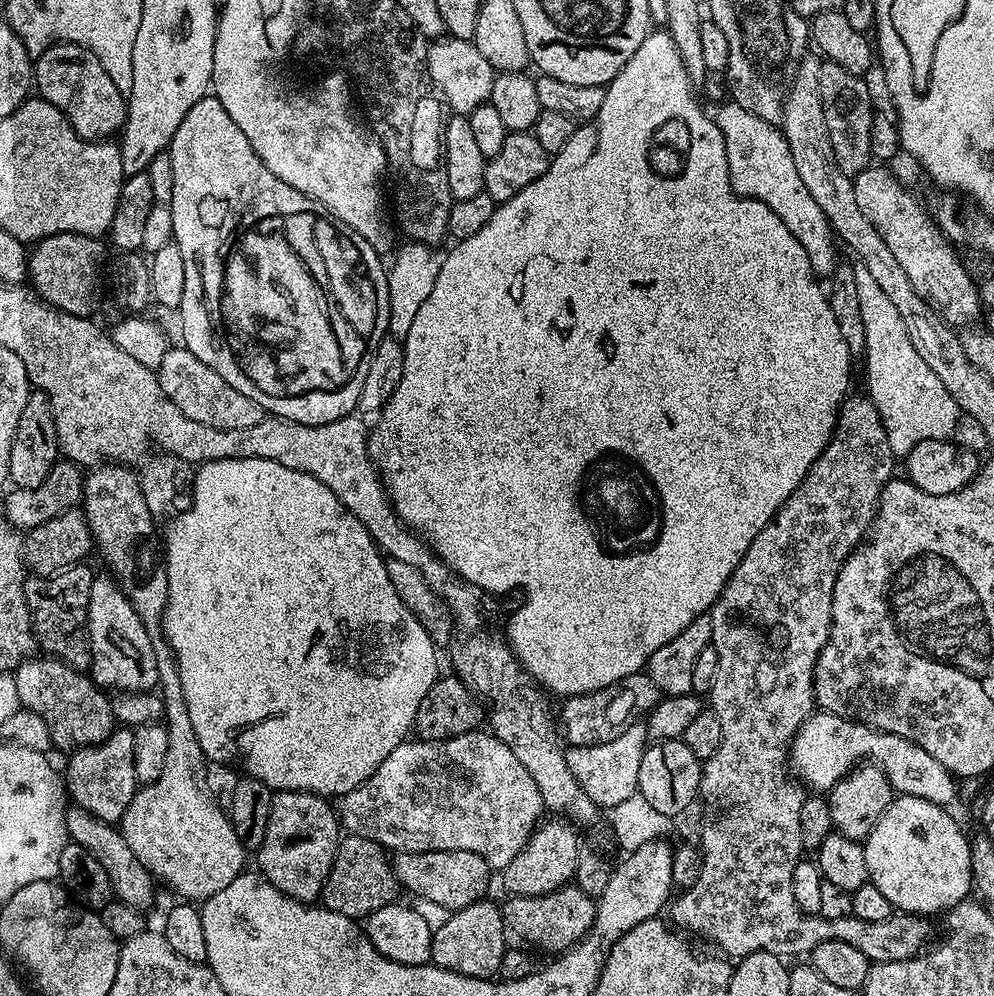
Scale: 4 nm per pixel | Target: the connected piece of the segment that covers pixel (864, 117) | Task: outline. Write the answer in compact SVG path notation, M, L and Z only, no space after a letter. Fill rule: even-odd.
M831 62L820 65L818 90L822 94L822 115L826 118L826 134L830 134L830 147L834 149L834 162L842 174L856 177L872 163L870 148L870 128L874 104L868 93L869 81L863 76L850 74L842 66Z

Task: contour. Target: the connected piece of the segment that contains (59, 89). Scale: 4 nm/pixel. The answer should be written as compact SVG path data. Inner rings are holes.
M51 44L42 55L35 57L34 88L46 102L62 110L70 126L84 140L115 137L128 116L125 93L120 92L110 74L102 70L102 62L77 44Z

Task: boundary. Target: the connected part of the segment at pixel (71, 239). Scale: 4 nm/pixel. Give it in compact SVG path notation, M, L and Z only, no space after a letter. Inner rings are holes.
M63 232L37 241L28 261L29 281L41 300L72 316L93 315L100 300L104 248L97 237Z

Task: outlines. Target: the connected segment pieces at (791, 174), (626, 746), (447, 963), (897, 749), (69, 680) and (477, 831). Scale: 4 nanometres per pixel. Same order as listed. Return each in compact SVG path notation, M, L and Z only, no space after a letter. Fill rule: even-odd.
M725 102L714 112L714 119L718 130L722 130L722 138L726 138L726 166L730 170L733 190L740 196L770 206L770 210L786 222L786 230L802 242L802 250L806 250L806 258L810 258L810 266L817 277L831 277L838 263L838 241L826 214L822 214L822 206L818 206L810 190L806 190L806 182L802 182L798 166L794 166L794 154L790 154L783 131L731 102Z
M643 723L631 724L618 738L605 744L569 747L566 755L568 765L576 781L584 787L584 792L601 809L611 810L623 802L625 798L637 795L638 792L638 766L642 766L642 754L650 737L647 727Z
M491 899L476 900L470 906L451 913L448 921L432 933L431 963L463 976L473 976L479 980L497 975L506 951L504 944L504 917L499 903L491 904Z
M813 711L806 723L796 731L796 739L790 749L790 764L795 775L809 789L812 787L820 794L827 793L847 772L865 762L876 764L884 771L893 793L917 796L941 806L951 805L956 796L957 781L952 773L942 766L942 762L938 762L938 758L930 758L922 746L889 732L878 732L867 724L858 724L833 712Z
M36 654L24 660L17 666L14 675L20 706L38 714L38 718L46 722L53 745L61 748L64 754L101 744L116 731L118 721L109 693L99 688L91 675L74 670L47 654Z
M488 730L467 732L461 736L452 736L448 740L405 739L403 744L390 750L390 754L386 754L386 762L382 762L382 766L378 766L378 770L374 770L374 774L370 774L370 778L366 778L366 782L362 782L362 786L347 792L338 804L338 819L345 833L370 838L381 844L385 850L391 850L393 853L466 850L484 857L484 861L492 870L504 869L514 859L514 854L518 854L518 850L522 850L522 846L526 846L526 842L536 831L545 812L542 794L538 792L538 786L534 786L534 778L530 778L530 770L526 770L526 766L522 766L522 762L518 762L518 758L514 758L514 750L510 750L510 746L506 746Z

